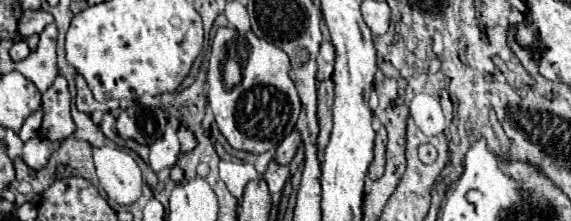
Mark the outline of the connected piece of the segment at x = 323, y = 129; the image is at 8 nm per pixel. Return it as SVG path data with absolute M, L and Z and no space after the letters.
M332 80L320 82L318 84L318 156L324 154L324 148L328 144L330 138L330 130L332 130L332 100L334 100L334 86Z

